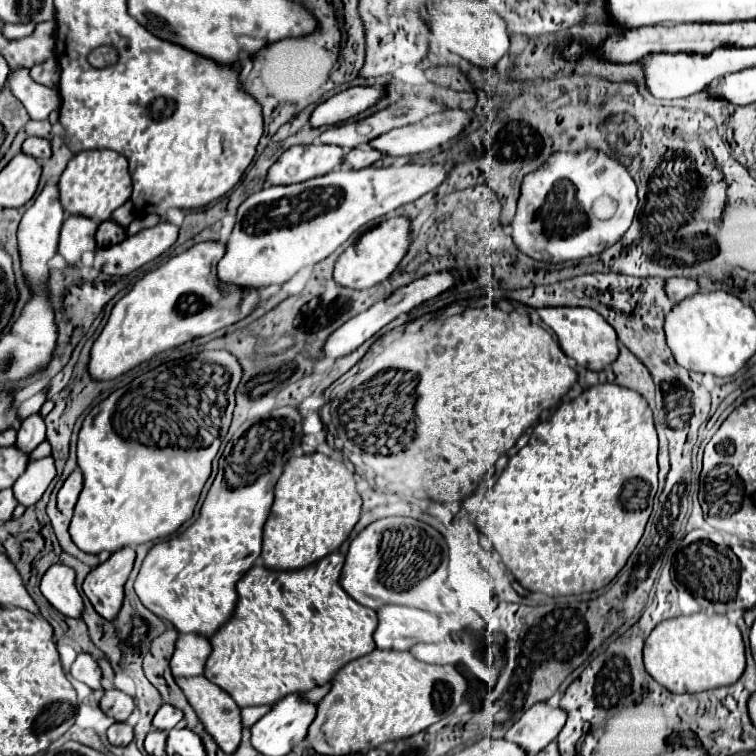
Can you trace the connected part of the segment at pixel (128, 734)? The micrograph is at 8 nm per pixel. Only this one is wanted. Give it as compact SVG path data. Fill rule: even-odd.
M113 723L107 729L107 739L111 745L127 745L133 741L133 729L127 723Z

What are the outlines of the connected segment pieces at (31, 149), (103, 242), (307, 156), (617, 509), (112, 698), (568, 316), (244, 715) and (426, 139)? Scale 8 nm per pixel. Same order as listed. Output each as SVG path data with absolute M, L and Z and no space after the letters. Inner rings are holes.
M27 137L25 143L23 143L23 153L45 163L45 161L51 159L51 143L43 137Z
M113 219L103 221L103 223L99 225L99 229L97 229L97 235L95 235L95 239L97 239L97 247L99 247L99 249L117 245L117 243L125 241L125 237L127 237L125 227L121 227L119 223L115 223Z
M297 145L279 157L267 179L273 185L291 185L321 177L341 167L343 155L343 149L337 145Z
M593 385L587 387L579 397L563 403L549 421L541 421L533 433L531 439L525 447L521 447L507 463L505 471L497 479L497 483L487 491L479 515L477 515L477 529L481 535L487 535L489 541L493 543L495 551L501 555L503 565L513 573L513 577L529 591L539 591L549 597L557 595L577 595L577 593L589 593L605 587L627 563L629 555L637 547L643 529L647 525L647 519L651 515L653 507L653 497L657 493L657 431L653 427L653 417L647 401L633 389L621 387L621 385Z
M117 689L105 691L101 701L99 701L99 705L101 705L101 711L107 717L113 717L115 721L125 721L131 715L131 711L135 709L133 697L129 697L123 691L117 691Z
M541 307L529 309L529 313L537 313L557 335L563 353L577 361L577 365L587 367L591 371L601 371L609 363L617 359L617 333L615 329L593 309L589 307Z
M261 705L261 707L244 707L240 710L241 721L245 727L251 727L255 721L259 721L271 707L269 705Z
M445 109L429 115L419 123L393 129L371 141L371 147L385 155L419 155L457 137L469 123L473 113L463 109Z

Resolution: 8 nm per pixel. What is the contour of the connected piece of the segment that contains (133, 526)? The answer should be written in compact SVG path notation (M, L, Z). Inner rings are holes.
M203 351L203 353L191 355L191 357L169 361L165 365L159 365L153 371L147 371L145 375L133 379L129 385L113 391L105 401L101 401L97 407L91 409L91 413L83 421L83 427L79 431L79 441L77 441L77 465L83 471L85 483L83 483L83 491L79 495L79 501L75 505L75 515L73 515L71 525L69 525L69 535L81 551L97 555L101 551L115 553L115 551L119 551L127 545L137 547L141 543L173 535L187 519L193 517L201 489L211 475L211 463L213 463L213 459L219 451L221 435L227 435L227 429L231 425L231 415L233 415L233 409L235 409L235 387L237 387L239 381L241 381L241 367L229 351Z

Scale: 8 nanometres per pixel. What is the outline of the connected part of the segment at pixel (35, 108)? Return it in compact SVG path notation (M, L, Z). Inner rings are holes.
M17 69L15 73L11 73L9 85L13 95L25 105L31 119L47 119L49 113L61 105L57 91L35 83L29 77L27 69Z

